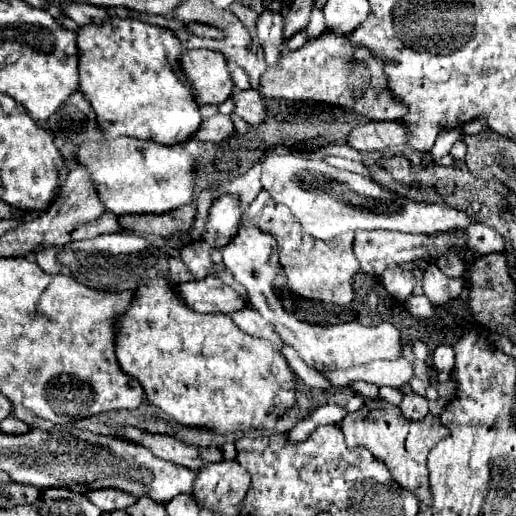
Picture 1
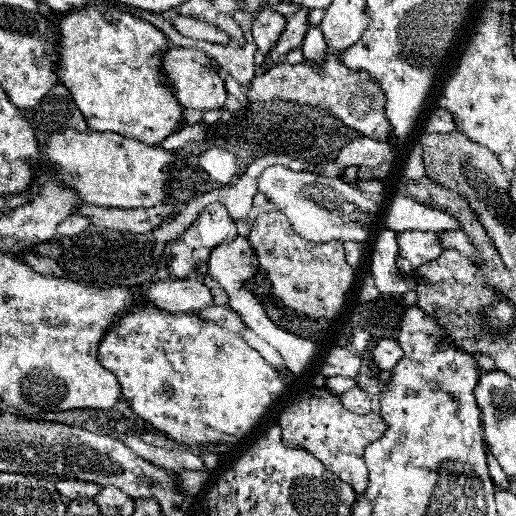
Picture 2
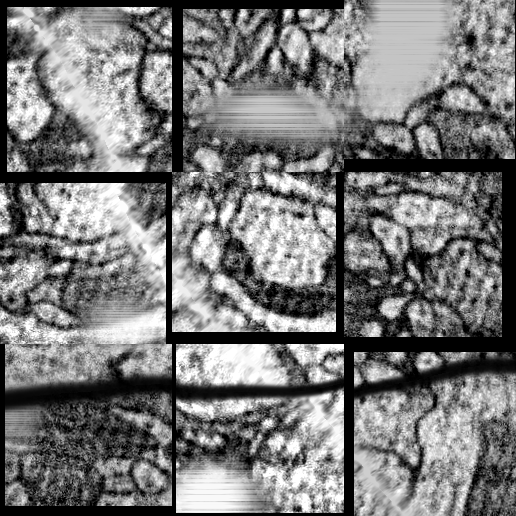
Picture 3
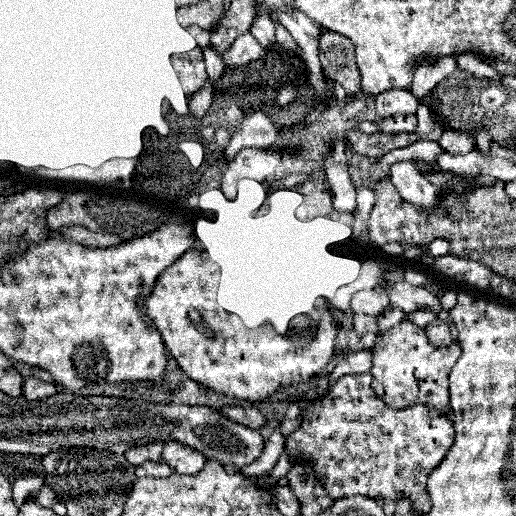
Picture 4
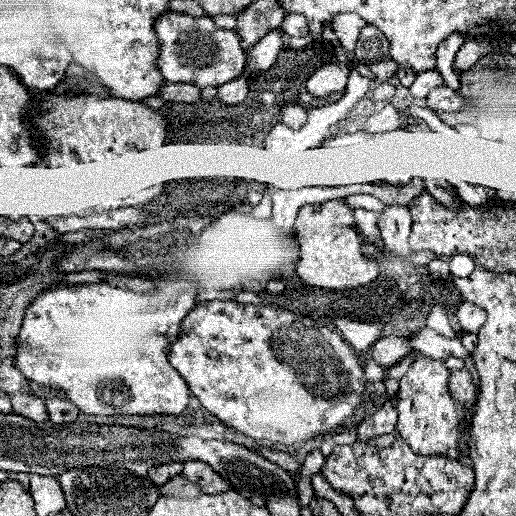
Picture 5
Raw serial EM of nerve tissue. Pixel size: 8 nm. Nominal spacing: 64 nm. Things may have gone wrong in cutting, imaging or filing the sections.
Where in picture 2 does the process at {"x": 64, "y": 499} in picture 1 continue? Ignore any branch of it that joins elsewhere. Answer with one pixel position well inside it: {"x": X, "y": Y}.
{"x": 31, "y": 505}

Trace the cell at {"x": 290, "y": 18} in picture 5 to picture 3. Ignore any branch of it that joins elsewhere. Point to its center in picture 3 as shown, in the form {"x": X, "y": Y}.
{"x": 276, "y": 61}

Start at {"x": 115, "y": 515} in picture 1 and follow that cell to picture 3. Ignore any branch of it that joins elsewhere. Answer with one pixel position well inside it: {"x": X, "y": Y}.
{"x": 114, "y": 484}

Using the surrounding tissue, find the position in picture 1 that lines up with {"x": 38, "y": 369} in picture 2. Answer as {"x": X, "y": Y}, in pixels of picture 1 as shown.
{"x": 62, "y": 377}

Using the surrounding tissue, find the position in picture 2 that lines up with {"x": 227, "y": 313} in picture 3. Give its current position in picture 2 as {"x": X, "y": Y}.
{"x": 241, "y": 330}

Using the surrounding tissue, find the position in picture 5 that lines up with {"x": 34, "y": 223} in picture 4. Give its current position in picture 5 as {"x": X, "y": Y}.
{"x": 57, "y": 265}

